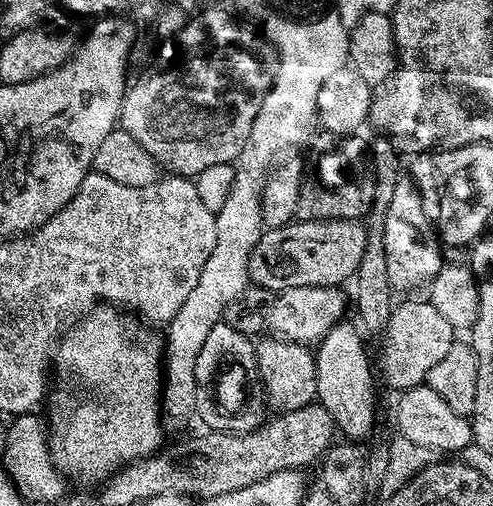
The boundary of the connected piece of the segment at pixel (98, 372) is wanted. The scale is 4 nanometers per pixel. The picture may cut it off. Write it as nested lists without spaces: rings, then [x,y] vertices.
[[[97,307],[92,311],[85,314],[84,317],[80,318],[76,323],[69,326],[68,329],[65,330],[64,333],[61,334],[56,346],[55,346],[55,369],[57,369],[61,373],[66,373],[67,376],[73,377],[73,389],[77,393],[81,393],[81,402],[78,405],[53,405],[49,409],[49,421],[47,417],[47,425],[51,432],[48,434],[47,440],[49,443],[49,453],[53,457],[53,464],[56,465],[57,470],[60,471],[61,476],[68,479],[70,482],[78,481],[81,485],[94,485],[94,487],[100,486],[103,482],[108,479],[108,477],[112,477],[114,473],[117,472],[118,469],[130,465],[132,461],[141,461],[145,457],[151,457],[154,453],[158,452],[162,448],[163,442],[161,442],[161,419],[163,420],[163,408],[162,408],[162,386],[163,386],[163,341],[160,336],[157,337],[148,337],[147,334],[144,333],[143,330],[140,329],[142,326],[138,324],[136,320],[128,321],[125,317],[126,314],[122,312],[120,308],[117,307]]]

